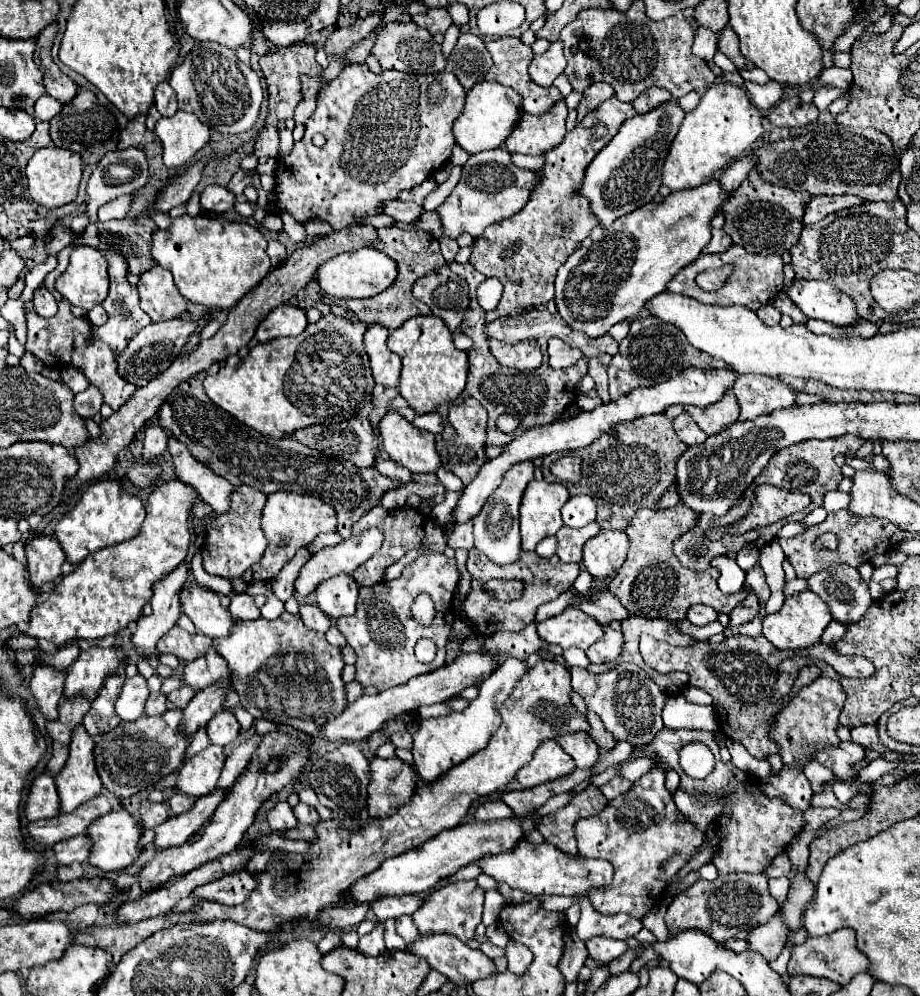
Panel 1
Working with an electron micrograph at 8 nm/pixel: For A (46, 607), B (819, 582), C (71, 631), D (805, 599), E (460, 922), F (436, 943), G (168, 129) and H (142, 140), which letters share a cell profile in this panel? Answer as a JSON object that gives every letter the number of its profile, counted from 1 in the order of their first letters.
{"A":1,"B":2,"C":1,"D":3,"E":4,"F":5,"G":6,"H":7}

